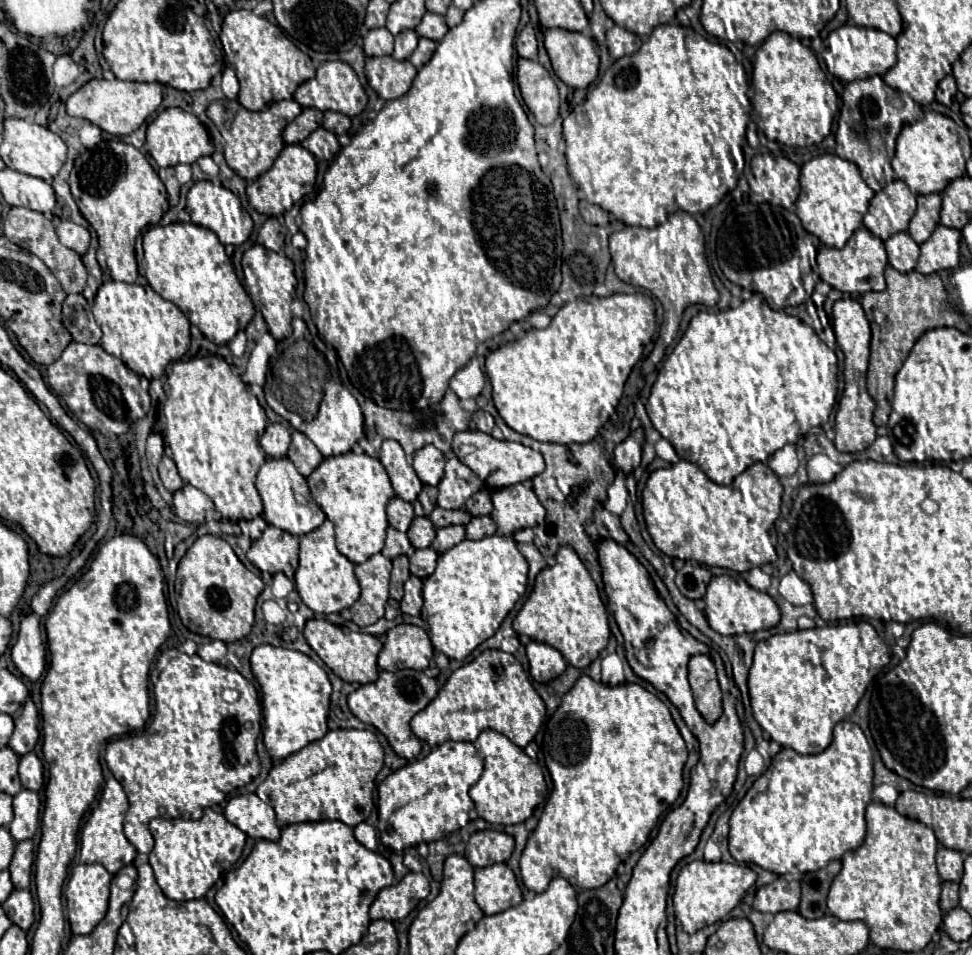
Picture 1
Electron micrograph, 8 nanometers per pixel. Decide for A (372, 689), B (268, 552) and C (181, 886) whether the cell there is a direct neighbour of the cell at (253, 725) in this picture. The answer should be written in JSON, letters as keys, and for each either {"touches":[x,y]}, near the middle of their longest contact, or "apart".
{"A":"apart","B":"apart","C":{"touches":[169,818]}}

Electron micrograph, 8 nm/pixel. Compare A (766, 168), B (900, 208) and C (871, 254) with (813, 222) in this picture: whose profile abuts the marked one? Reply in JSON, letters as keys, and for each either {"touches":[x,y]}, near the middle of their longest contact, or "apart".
{"A":{"touches":[799,188]},"B":{"touches":[867,208]},"C":{"touches":[845,242]}}

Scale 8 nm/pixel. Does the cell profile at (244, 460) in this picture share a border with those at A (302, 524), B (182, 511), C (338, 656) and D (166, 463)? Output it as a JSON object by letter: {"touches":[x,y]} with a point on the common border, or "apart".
{"A":{"touches":[257,488]},"B":{"touches":[201,491]},"C":"apart","D":{"touches":[176,466]}}

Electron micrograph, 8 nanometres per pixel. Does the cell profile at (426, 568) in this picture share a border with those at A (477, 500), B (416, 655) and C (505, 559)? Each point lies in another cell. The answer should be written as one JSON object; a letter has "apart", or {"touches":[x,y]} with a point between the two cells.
{"A":"apart","B":"apart","C":{"touches":[434,569]}}

